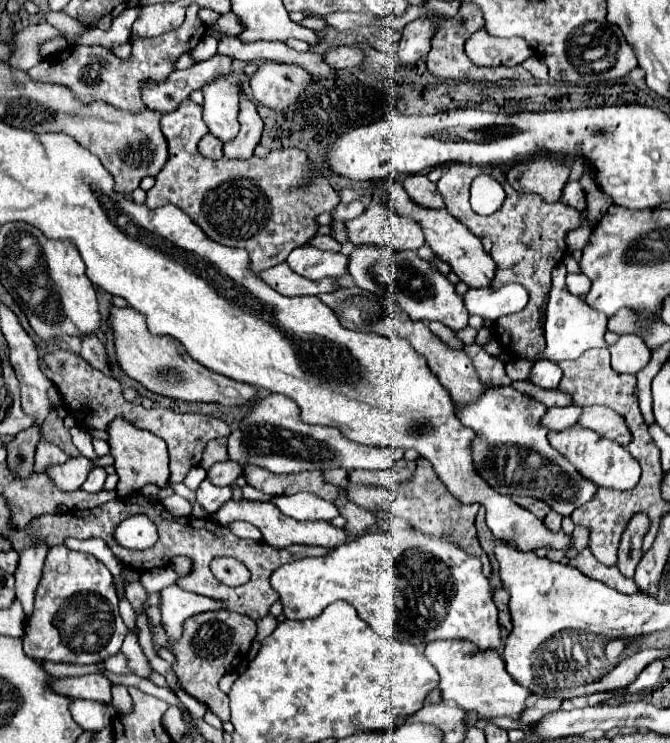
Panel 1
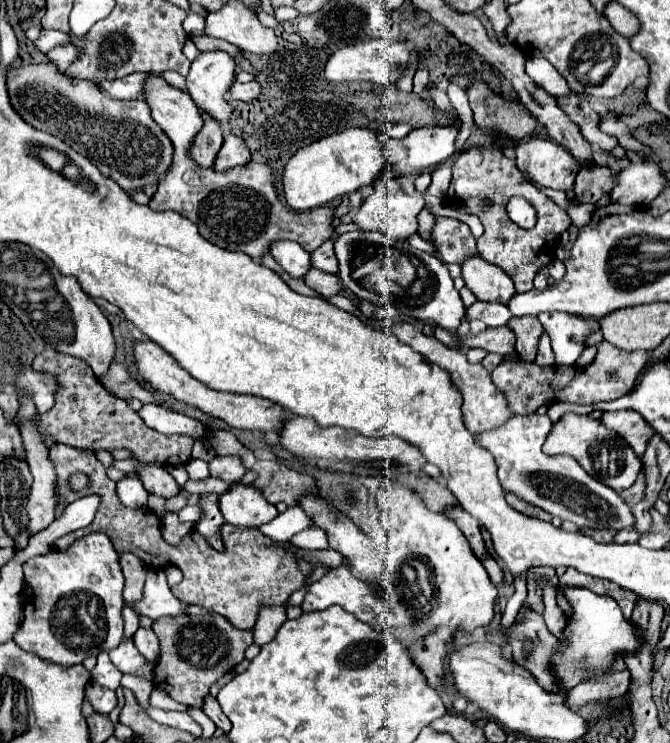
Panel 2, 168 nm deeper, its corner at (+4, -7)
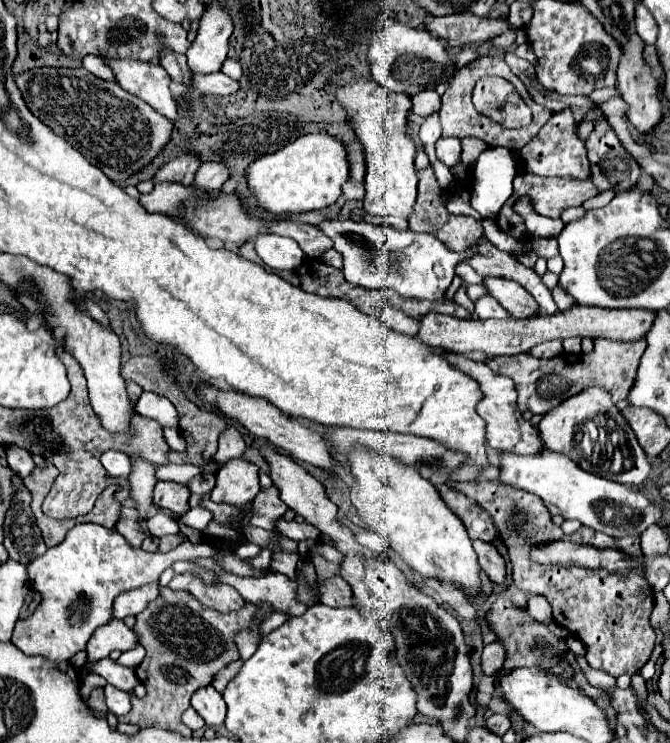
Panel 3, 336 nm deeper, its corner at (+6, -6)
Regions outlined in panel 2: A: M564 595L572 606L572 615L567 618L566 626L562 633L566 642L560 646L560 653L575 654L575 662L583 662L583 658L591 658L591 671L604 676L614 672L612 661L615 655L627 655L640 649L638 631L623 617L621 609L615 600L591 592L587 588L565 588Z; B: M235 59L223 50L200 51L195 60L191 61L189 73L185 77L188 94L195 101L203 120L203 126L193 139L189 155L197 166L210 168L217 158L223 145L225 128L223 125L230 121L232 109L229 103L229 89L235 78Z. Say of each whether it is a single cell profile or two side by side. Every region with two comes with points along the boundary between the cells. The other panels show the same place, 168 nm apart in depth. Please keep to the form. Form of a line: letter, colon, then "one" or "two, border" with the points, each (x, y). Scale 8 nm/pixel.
A: one
B: two, border (199, 109), (201, 108), (209, 116), (223, 124)

